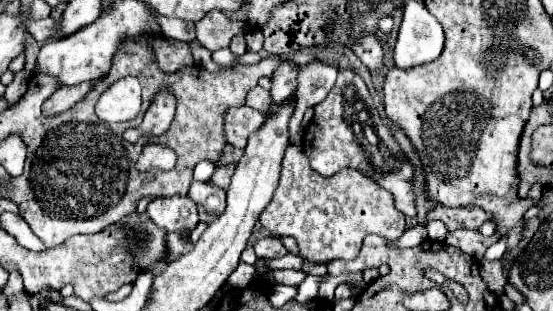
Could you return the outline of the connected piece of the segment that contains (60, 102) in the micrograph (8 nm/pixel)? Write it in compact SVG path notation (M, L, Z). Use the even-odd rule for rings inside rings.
M84 82L78 86L70 86L70 88L60 88L56 90L44 104L42 104L42 112L44 116L56 116L60 112L66 112L68 108L72 108L72 104L76 104L80 98L86 96L86 92L94 86L94 82Z

